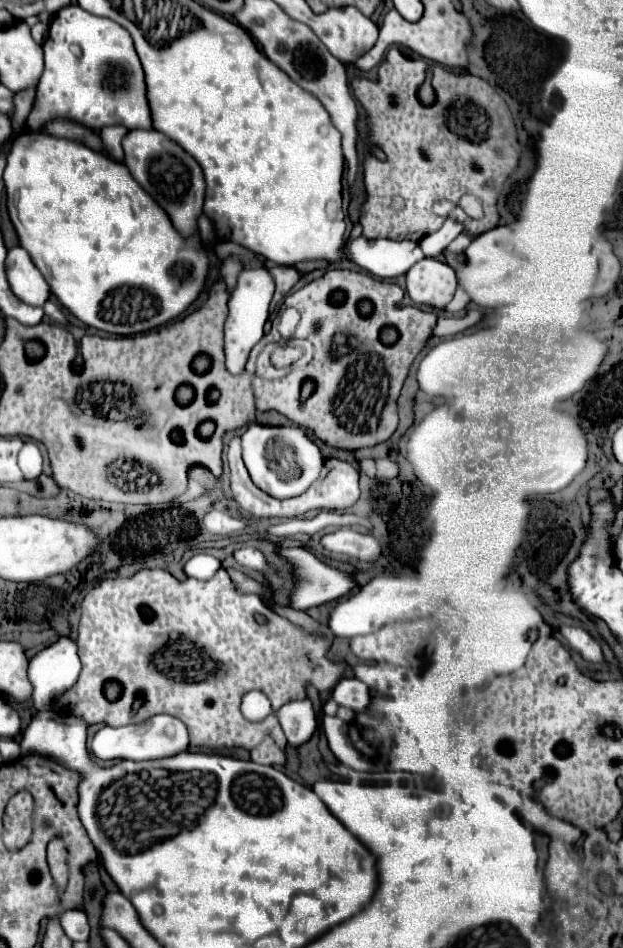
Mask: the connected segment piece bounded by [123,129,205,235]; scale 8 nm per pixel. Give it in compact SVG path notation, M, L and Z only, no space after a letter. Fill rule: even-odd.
M155 129L129 131L127 137L123 139L123 149L125 149L125 165L129 167L133 179L147 193L151 193L151 197L169 213L173 225L183 235L197 233L197 217L201 215L203 197L205 197L205 179L199 163L195 159L191 163L191 155L181 145L177 145L167 135ZM191 165L193 165L193 175L191 175Z

